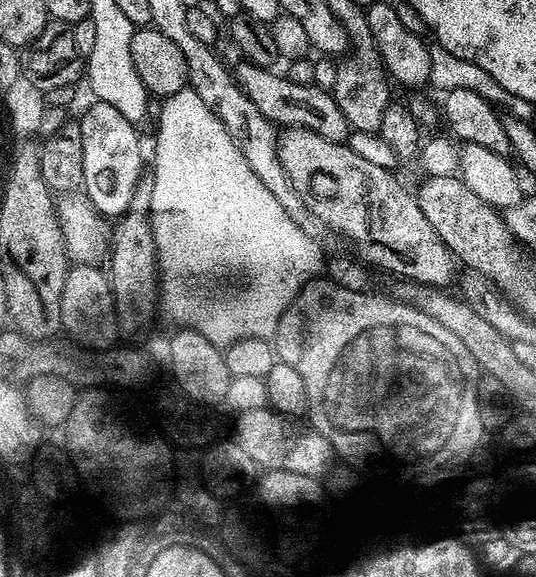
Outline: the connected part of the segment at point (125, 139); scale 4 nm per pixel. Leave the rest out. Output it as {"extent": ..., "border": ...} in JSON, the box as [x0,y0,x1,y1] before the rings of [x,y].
{"extent":[78,101,145,217],"border":[[[92,101],[85,109],[84,116],[80,115],[78,120],[82,133],[82,170],[85,173],[82,191],[88,195],[89,204],[97,212],[119,217],[127,212],[130,197],[134,197],[136,182],[145,170],[137,124],[126,121],[126,117],[122,117],[114,105],[99,101]]]}

